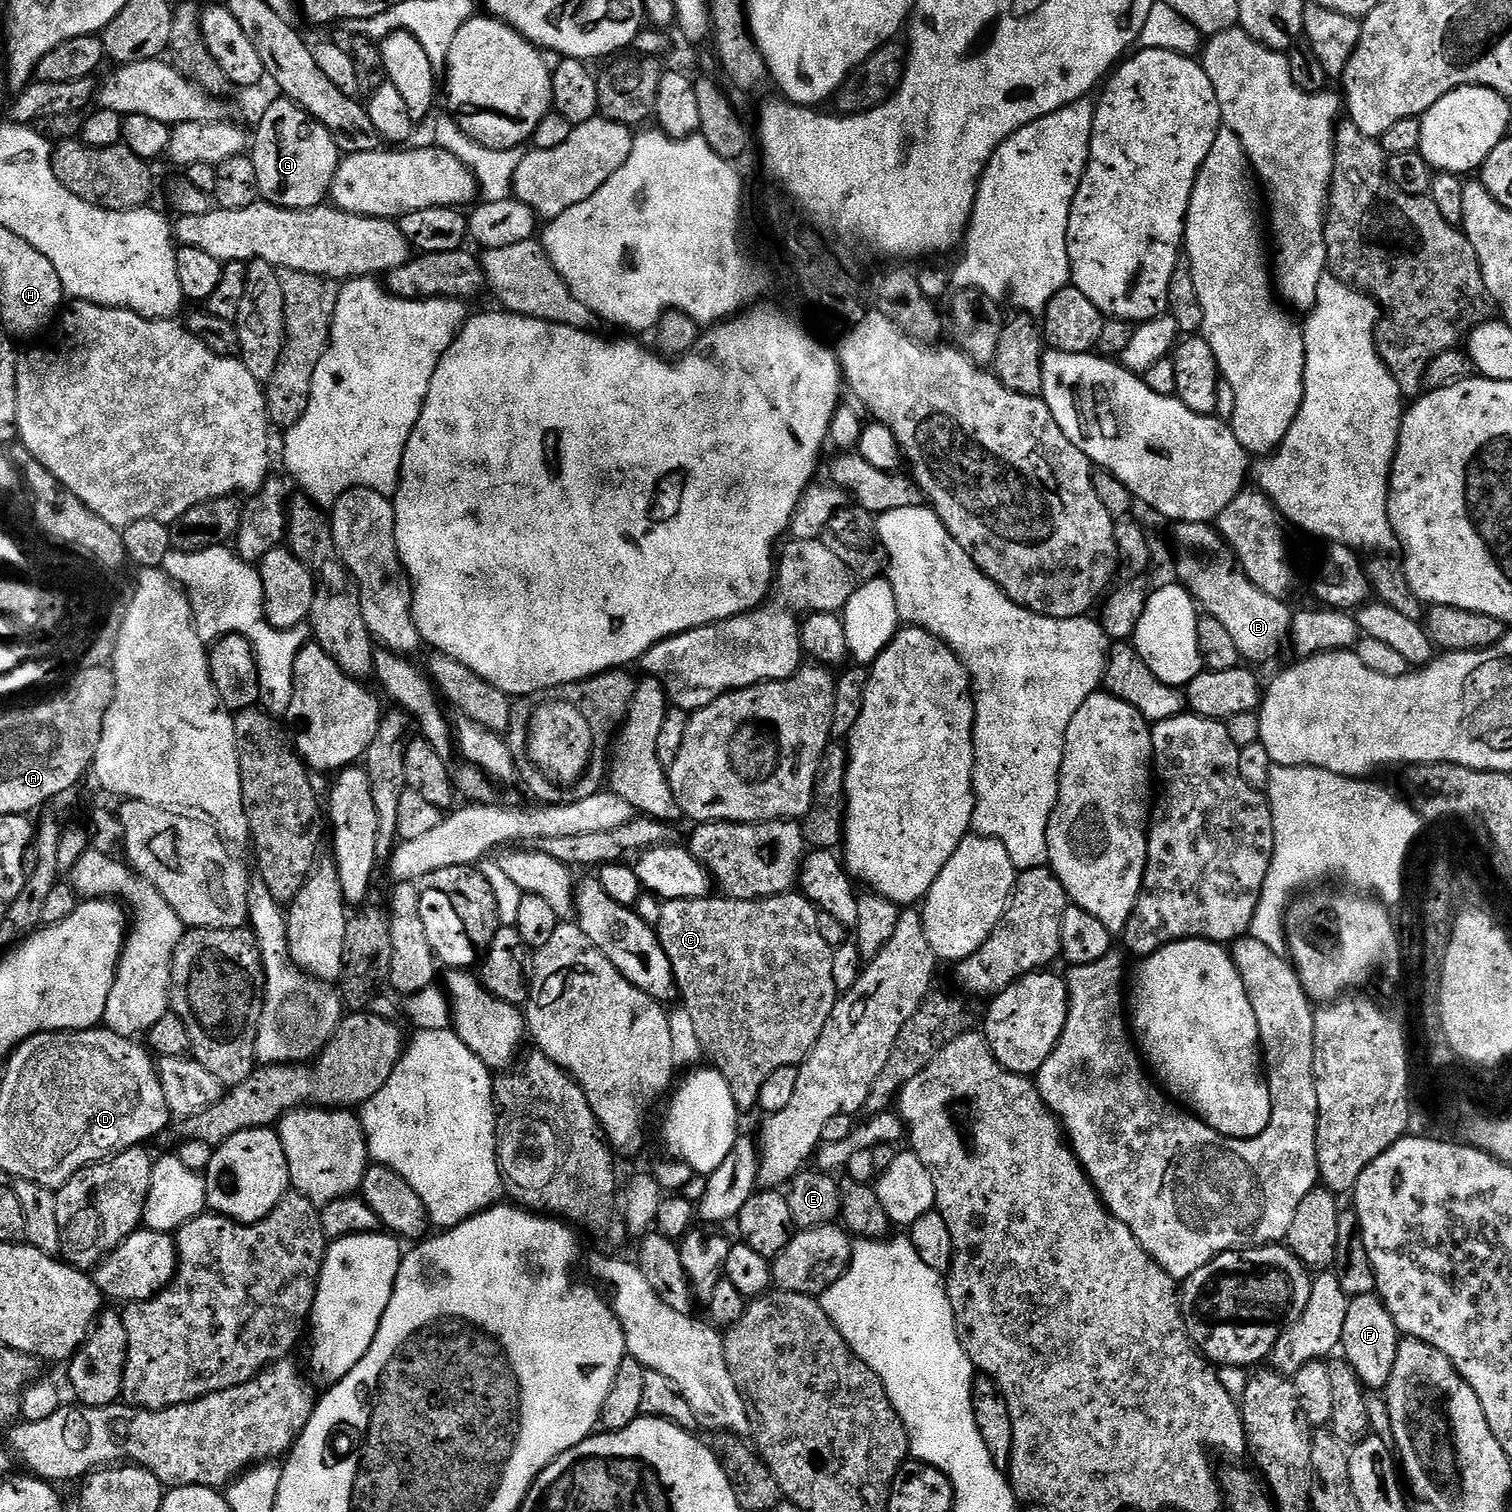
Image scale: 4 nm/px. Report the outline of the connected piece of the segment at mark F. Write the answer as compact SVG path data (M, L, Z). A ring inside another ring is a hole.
M1373 1294L1354 1296L1349 1299L1346 1310L1346 1327L1342 1329L1340 1339L1342 1356L1356 1371L1365 1389L1387 1389L1401 1339L1399 1330L1394 1326L1394 1318L1390 1318L1390 1310L1386 1310L1379 1296Z

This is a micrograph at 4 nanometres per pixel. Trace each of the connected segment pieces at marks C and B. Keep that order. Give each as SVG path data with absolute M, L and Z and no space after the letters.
M712 894L703 900L665 900L660 905L660 917L654 927L656 936L662 942L662 950L666 950L666 958L670 958L679 999L694 1022L695 1033L707 1063L720 1072L722 1078L726 1078L726 1086L730 1086L730 1094L734 1094L734 1102L741 1113L748 1114L751 1108L757 1107L762 1082L766 1082L774 1070L782 1070L782 1066L794 1068L803 1064L810 1050L814 1050L822 1034L822 1026L826 1026L826 1018L830 1018L836 1005L838 991L836 992L836 960L832 957L835 956L834 949L826 946L822 934L818 934L817 911L803 894L768 896L764 900L730 900L723 895Z
M1176 524L1174 530L1176 530L1175 579L1188 589L1193 600L1207 615L1218 618L1218 622L1222 622L1222 626L1226 626L1226 634L1230 634L1230 642L1234 642L1240 657L1245 661L1253 660L1253 662L1248 661L1253 665L1270 659L1279 650L1280 643L1283 640L1285 643L1290 636L1293 613L1288 612L1287 606L1284 605L1285 601L1258 590L1258 586L1254 586L1244 575L1234 570L1231 563L1228 565L1224 561L1226 545L1212 524Z

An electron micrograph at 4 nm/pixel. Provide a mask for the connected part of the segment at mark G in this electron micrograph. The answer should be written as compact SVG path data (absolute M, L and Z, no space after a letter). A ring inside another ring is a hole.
M287 98L273 100L250 140L250 157L257 171L259 195L279 208L319 208L329 199L334 174L342 159L330 130Z

